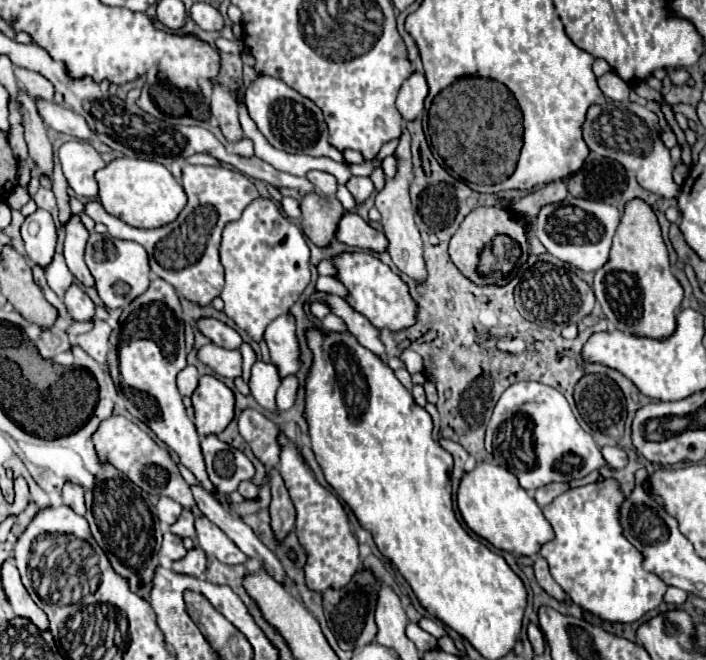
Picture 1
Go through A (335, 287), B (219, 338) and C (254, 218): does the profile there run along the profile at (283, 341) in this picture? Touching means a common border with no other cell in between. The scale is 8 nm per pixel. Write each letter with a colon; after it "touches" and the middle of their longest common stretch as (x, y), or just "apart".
A: apart
B: apart
C: touches (271, 321)

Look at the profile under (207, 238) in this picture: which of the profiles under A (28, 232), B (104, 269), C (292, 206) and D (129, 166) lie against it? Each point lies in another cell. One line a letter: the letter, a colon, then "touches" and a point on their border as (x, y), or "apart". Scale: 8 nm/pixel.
A: apart
B: touches (139, 244)
C: apart
D: touches (146, 228)

